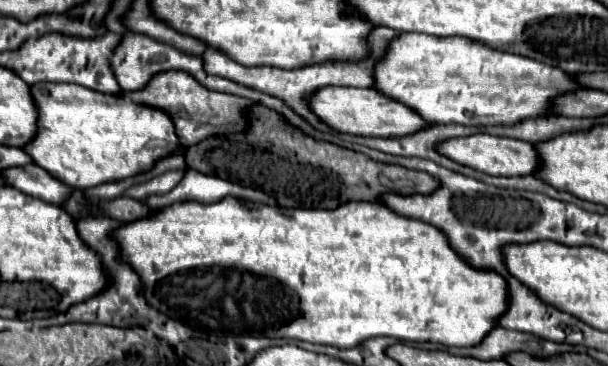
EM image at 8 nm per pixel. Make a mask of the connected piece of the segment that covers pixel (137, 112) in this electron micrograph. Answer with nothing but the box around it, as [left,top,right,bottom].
[24,83,182,189]

